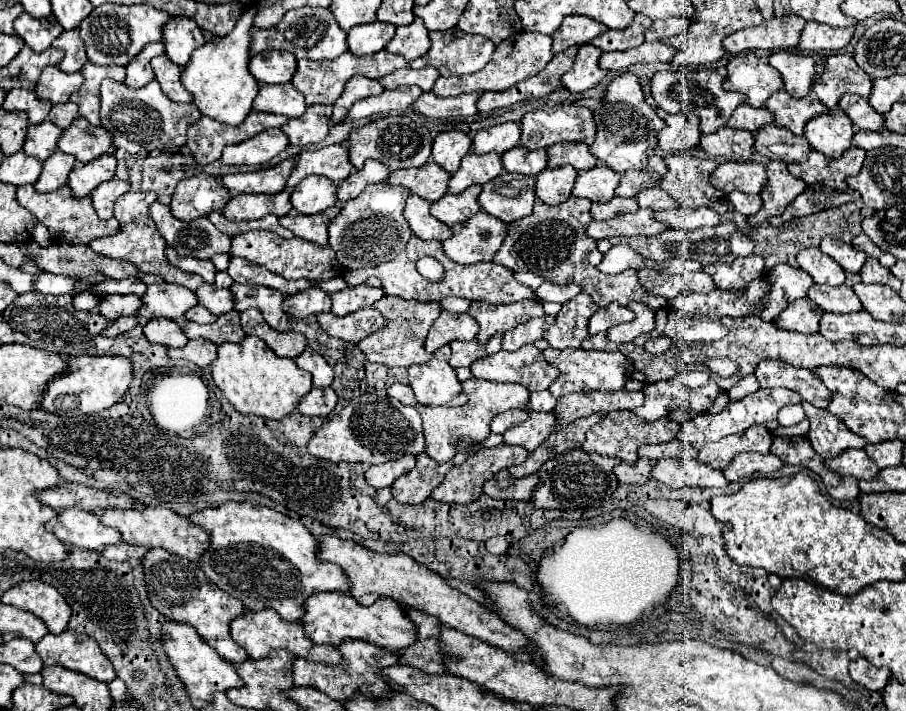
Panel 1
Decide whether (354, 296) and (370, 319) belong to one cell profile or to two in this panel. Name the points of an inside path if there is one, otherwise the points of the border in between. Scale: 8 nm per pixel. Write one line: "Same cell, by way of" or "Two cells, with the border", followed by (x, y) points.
Two cells, with the border (331, 312), (333, 312), (335, 315), (343, 316), (348, 315), (349, 313), (356, 311), (357, 309), (363, 308), (364, 306), (373, 306)

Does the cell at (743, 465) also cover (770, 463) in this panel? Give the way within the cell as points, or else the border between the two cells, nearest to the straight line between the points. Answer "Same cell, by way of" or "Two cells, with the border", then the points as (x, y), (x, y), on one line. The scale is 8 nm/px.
Same cell, by way of (756, 464)

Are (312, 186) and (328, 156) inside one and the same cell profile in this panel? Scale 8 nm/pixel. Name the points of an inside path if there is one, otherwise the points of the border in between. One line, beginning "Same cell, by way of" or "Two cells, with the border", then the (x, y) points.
Two cells, with the border (290, 190), (310, 176), (327, 177), (333, 183), (338, 184)

